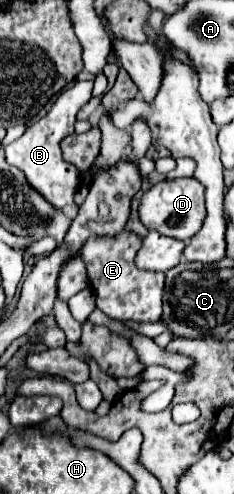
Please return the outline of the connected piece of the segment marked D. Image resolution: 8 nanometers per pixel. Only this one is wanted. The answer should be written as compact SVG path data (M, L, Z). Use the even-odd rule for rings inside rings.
M176 178L162 180L154 184L148 192L144 192L140 200L140 220L148 230L156 230L164 236L178 238L188 242L204 224L206 206L204 206L204 186L196 178Z

